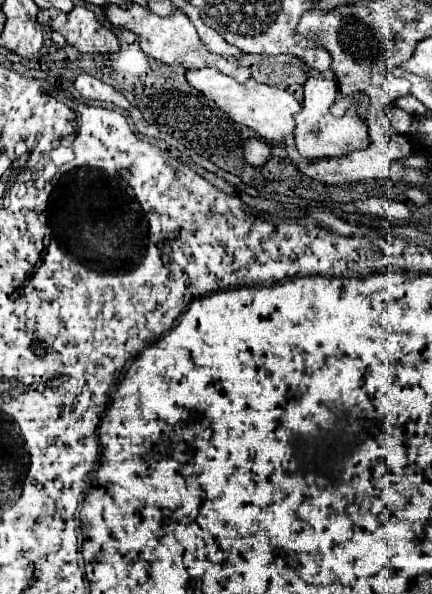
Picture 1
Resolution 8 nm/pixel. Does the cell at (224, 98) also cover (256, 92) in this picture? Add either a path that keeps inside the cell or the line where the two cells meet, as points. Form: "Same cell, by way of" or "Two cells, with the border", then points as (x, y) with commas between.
Same cell, by way of (240, 103)

